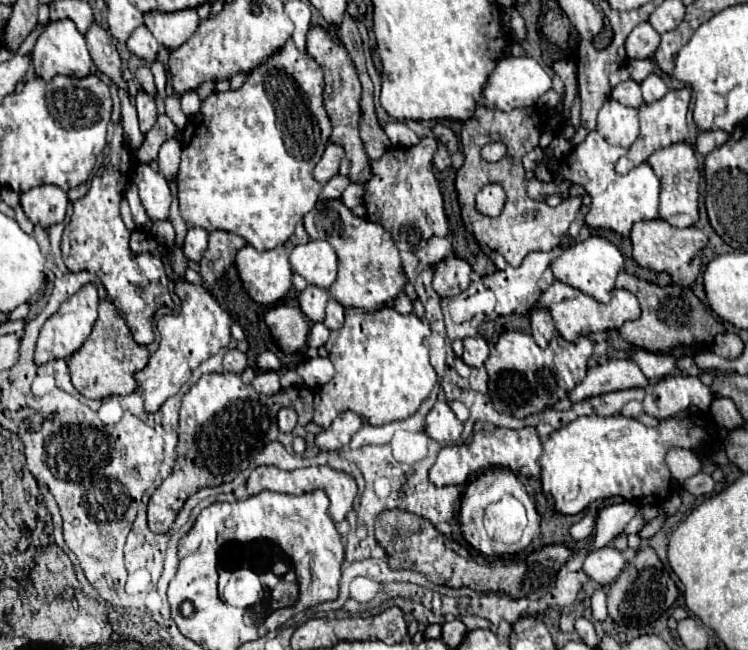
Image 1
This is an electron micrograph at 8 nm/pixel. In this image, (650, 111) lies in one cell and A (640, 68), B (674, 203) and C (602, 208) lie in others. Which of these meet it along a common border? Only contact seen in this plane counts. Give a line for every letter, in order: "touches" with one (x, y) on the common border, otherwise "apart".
A: apart
B: touches (664, 148)
C: touches (629, 170)

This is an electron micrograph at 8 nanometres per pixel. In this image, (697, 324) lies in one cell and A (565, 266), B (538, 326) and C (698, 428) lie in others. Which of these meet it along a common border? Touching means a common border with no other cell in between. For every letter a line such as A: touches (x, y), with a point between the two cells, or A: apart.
A: touches (616, 278)
B: apart
C: apart

